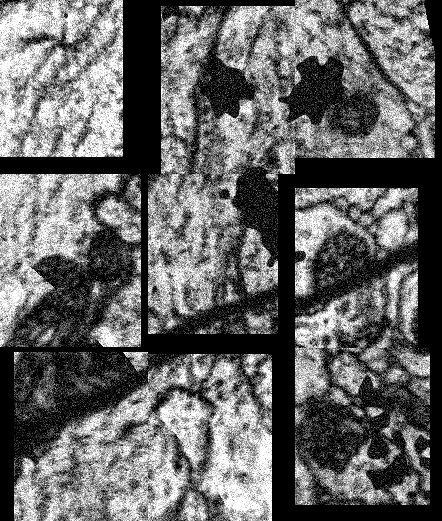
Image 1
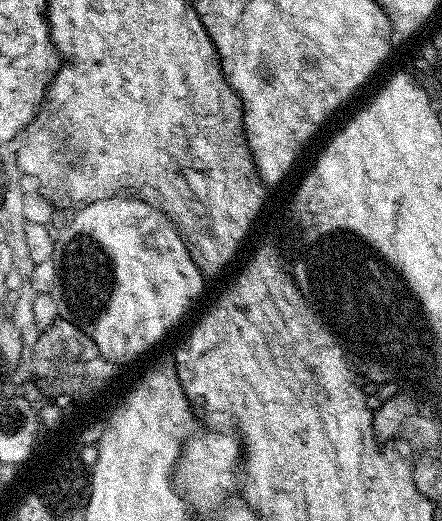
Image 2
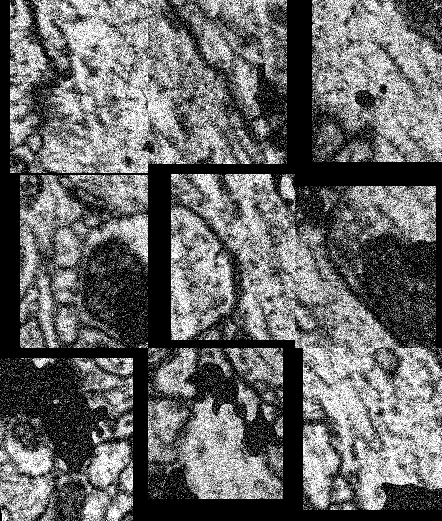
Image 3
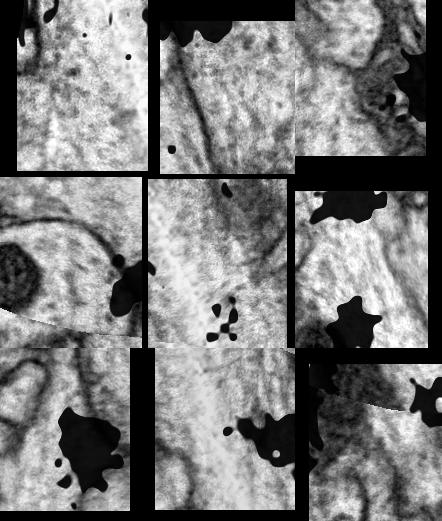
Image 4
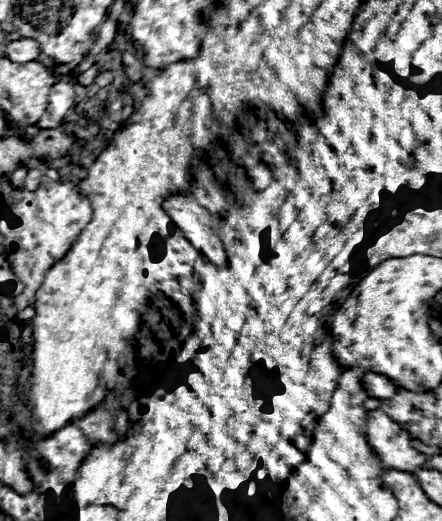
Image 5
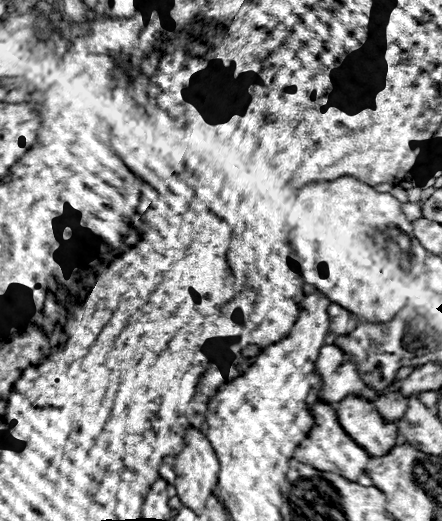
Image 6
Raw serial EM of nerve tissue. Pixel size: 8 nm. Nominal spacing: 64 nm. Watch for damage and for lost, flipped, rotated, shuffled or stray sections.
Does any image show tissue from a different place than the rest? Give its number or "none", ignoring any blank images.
none

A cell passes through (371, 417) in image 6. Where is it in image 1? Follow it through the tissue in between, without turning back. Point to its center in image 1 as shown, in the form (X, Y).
(348, 373)

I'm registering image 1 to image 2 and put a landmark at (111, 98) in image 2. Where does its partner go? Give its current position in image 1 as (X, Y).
(303, 49)

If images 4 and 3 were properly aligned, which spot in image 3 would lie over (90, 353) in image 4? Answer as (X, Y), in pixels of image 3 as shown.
(252, 331)

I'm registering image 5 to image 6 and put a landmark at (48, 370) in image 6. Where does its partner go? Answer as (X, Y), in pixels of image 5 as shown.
(118, 440)

